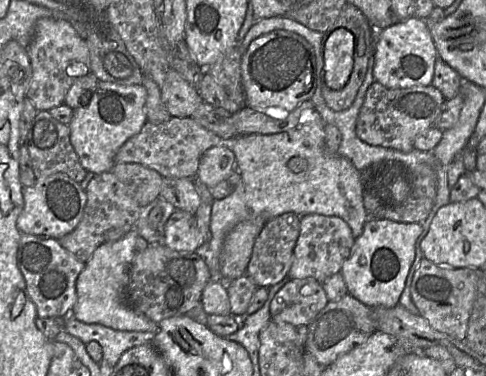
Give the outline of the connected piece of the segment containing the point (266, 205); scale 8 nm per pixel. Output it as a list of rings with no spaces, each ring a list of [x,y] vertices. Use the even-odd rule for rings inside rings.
[[[316,110],[303,111],[299,124],[294,128],[271,135],[251,134],[238,136],[226,140],[228,147],[235,156],[236,173],[241,175],[241,182],[233,192],[223,199],[212,203],[209,242],[202,247],[203,258],[213,279],[220,280],[220,255],[226,235],[239,223],[263,217],[266,221],[286,212],[298,216],[320,214],[337,216],[343,219],[350,227],[353,237],[359,237],[364,229],[369,214],[363,204],[362,172],[353,163],[339,154],[330,154],[325,147],[325,123]],[[292,157],[301,157],[306,160],[307,168],[300,173],[293,173],[287,167]]]

